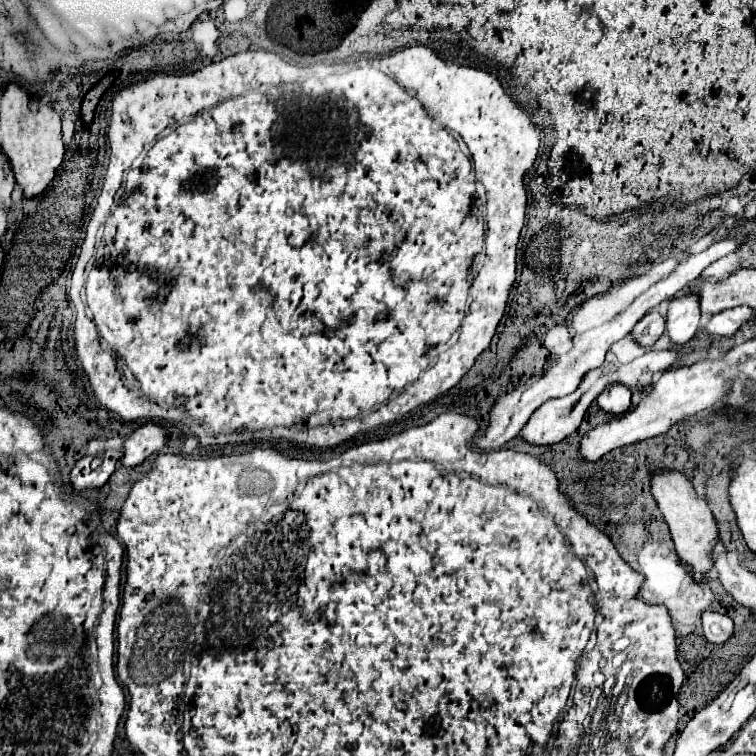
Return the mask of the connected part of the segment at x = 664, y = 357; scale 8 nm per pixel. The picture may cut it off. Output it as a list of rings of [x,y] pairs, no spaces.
[[[676,349],[646,351],[644,355],[636,357],[630,363],[620,363],[612,353],[608,353],[606,361],[598,369],[592,369],[592,371],[588,371],[582,377],[578,389],[572,395],[566,395],[566,397],[560,397],[560,399],[550,399],[548,403],[542,403],[542,407],[536,409],[532,413],[532,419],[528,419],[528,423],[524,425],[524,431],[520,431],[520,437],[526,439],[532,445],[552,445],[552,443],[558,443],[558,441],[562,441],[564,437],[568,437],[570,433],[574,433],[580,427],[580,423],[584,419],[584,413],[588,411],[588,407],[598,399],[598,395],[606,387],[610,387],[614,383],[620,383],[620,385],[624,385],[624,387],[628,387],[632,391],[648,389],[648,387],[652,387],[656,375],[662,375],[664,371],[672,369],[672,365],[676,365],[680,359],[682,359],[682,353],[676,351]]]

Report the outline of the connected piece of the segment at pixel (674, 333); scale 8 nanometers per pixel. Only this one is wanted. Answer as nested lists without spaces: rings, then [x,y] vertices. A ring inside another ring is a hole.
[[[678,295],[666,311],[666,333],[670,343],[686,345],[700,327],[700,309],[696,295]]]

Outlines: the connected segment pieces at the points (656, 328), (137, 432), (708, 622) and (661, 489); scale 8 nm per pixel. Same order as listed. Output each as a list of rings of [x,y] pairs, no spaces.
[[[658,311],[644,315],[630,331],[634,343],[638,343],[640,347],[652,347],[662,337],[662,333],[664,333],[664,317]]]
[[[142,425],[134,429],[128,439],[122,443],[122,459],[120,463],[124,467],[134,467],[140,465],[146,457],[154,455],[164,443],[166,443],[168,431],[156,425]]]
[[[704,611],[702,613],[702,627],[704,627],[704,637],[710,643],[724,643],[734,633],[732,619],[728,615],[722,615],[716,611]]]
[[[658,471],[658,473],[654,473],[652,495],[654,495],[668,527],[670,527],[670,535],[672,535],[672,541],[676,545],[680,563],[684,567],[692,569],[692,577],[698,583],[704,583],[704,579],[708,581],[712,577],[712,567],[714,567],[712,549],[720,541],[718,527],[716,527],[716,521],[714,521],[714,515],[710,511],[708,503],[698,497],[692,483],[678,471]]]

